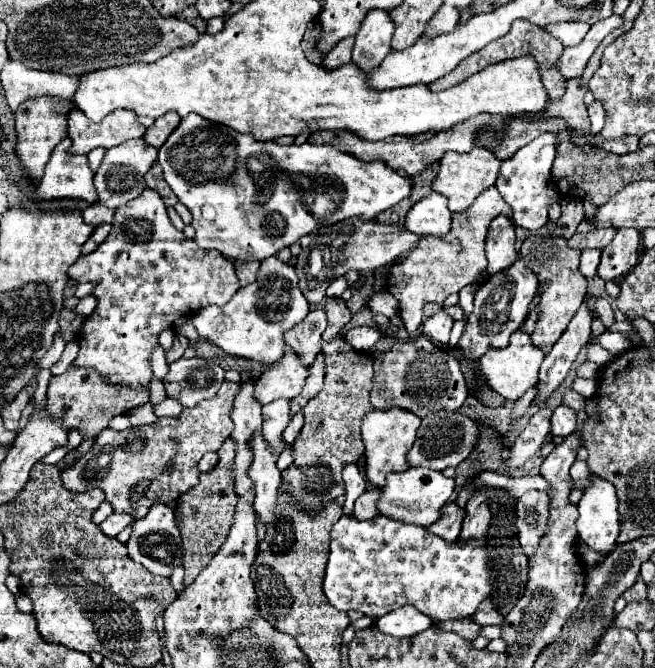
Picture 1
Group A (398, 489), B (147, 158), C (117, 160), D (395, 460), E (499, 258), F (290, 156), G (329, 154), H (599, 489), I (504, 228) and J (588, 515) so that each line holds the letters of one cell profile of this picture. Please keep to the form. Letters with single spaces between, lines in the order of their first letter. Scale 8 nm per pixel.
A
B C
D
E I
F G
H J

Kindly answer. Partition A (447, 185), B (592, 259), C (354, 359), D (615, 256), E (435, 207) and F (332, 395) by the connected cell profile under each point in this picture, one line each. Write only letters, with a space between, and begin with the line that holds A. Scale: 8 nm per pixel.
A
B
C F
D
E

